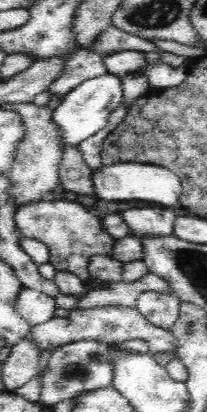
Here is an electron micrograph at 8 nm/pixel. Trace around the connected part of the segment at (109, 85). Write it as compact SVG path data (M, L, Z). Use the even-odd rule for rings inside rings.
M107 72L105 75L83 81L65 96L52 113L52 122L60 129L62 135L62 145L78 145L97 131L101 131L107 125L109 114L122 103L125 86L126 82L121 76Z

